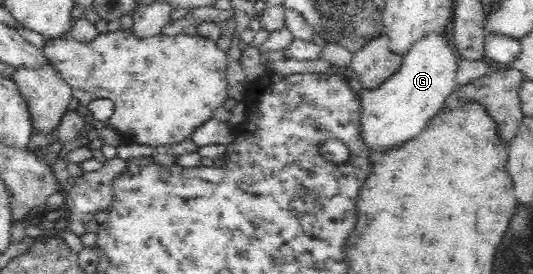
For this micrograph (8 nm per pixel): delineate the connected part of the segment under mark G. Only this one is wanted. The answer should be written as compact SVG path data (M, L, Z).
M430 32L430 35L416 40L410 52L403 56L399 71L386 79L378 89L363 89L360 138L368 146L373 161L388 148L394 148L394 143L414 139L418 131L422 131L422 127L426 127L444 109L446 99L457 87L456 57L452 47L446 43L446 39L434 35L436 33Z

